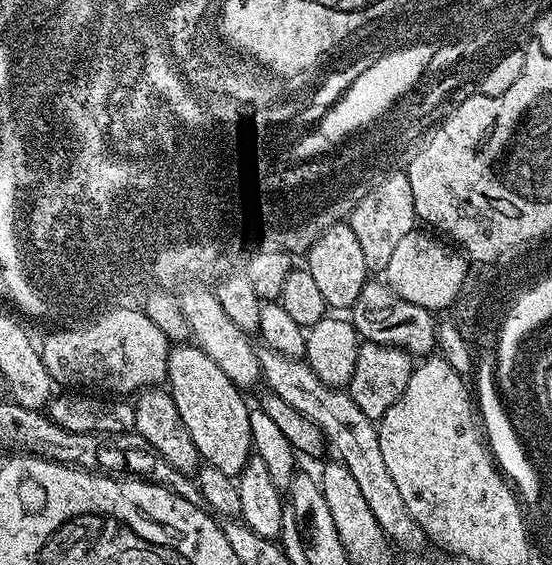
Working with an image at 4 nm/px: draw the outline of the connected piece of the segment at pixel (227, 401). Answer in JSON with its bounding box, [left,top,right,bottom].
[167,345,255,476]

